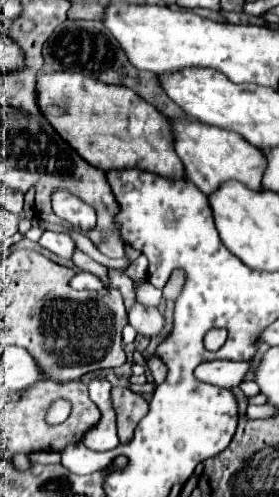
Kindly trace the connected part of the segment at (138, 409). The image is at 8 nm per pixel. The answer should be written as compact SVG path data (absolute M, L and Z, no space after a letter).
M113 387L111 389L111 401L117 415L117 435L121 443L131 441L135 425L141 421L141 417L147 415L149 403L141 393L133 393L125 387Z

